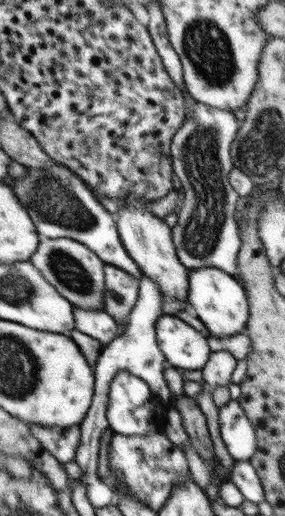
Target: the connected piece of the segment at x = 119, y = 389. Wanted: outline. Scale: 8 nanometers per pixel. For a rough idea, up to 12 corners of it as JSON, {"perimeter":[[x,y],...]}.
{"perimeter":[[118,371],[106,409],[113,433],[158,430],[161,414],[139,376]]}

